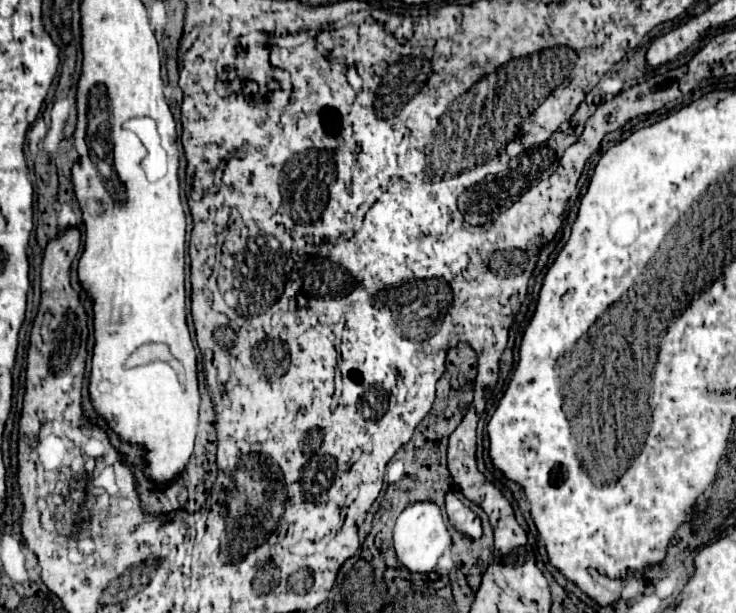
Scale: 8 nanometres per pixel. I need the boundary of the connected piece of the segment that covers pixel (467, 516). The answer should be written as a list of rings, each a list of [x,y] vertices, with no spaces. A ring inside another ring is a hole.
[[[453,492],[445,494],[445,510],[447,510],[449,524],[461,536],[467,536],[467,538],[473,538],[473,540],[481,538],[481,520],[467,506],[463,506],[463,502],[453,496]]]

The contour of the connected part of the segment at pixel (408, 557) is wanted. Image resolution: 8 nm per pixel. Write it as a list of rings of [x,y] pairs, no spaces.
[[[415,502],[399,514],[393,532],[393,542],[397,558],[405,568],[409,568],[411,572],[427,574],[435,568],[443,550],[451,544],[451,536],[447,532],[447,524],[441,516],[441,510],[433,502]]]

